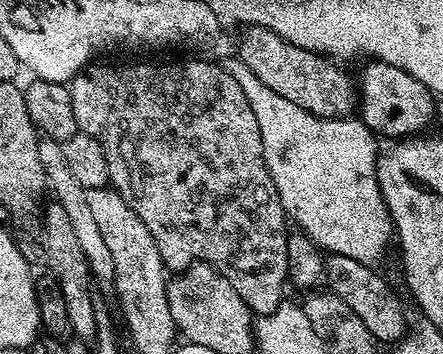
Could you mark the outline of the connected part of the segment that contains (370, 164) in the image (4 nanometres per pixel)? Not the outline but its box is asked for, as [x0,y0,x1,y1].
[222,58,394,265]

